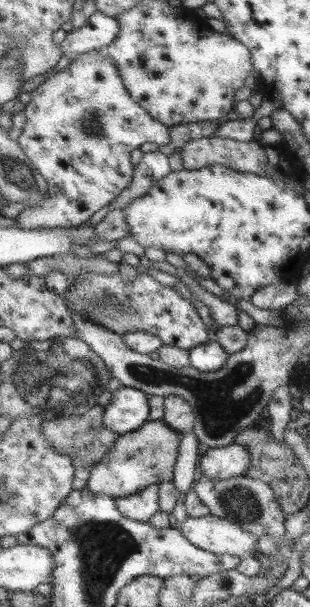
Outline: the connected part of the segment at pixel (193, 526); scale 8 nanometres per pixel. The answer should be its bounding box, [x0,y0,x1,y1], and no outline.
[179,515,260,558]

